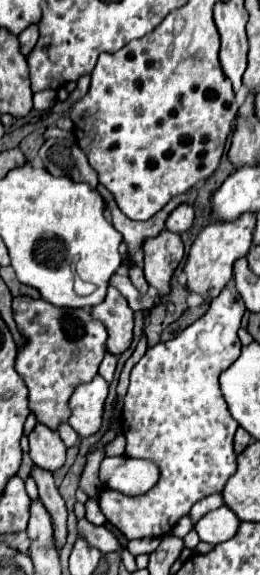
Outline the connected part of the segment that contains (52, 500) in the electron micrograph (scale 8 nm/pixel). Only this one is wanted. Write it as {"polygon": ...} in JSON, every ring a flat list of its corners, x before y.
{"polygon":[[32,466,32,478,38,484,40,500,44,502,46,510,52,516,52,526,54,526,54,534,58,534,58,542,66,542,66,506,64,506,64,500,58,492,56,484,54,484,50,470]]}

